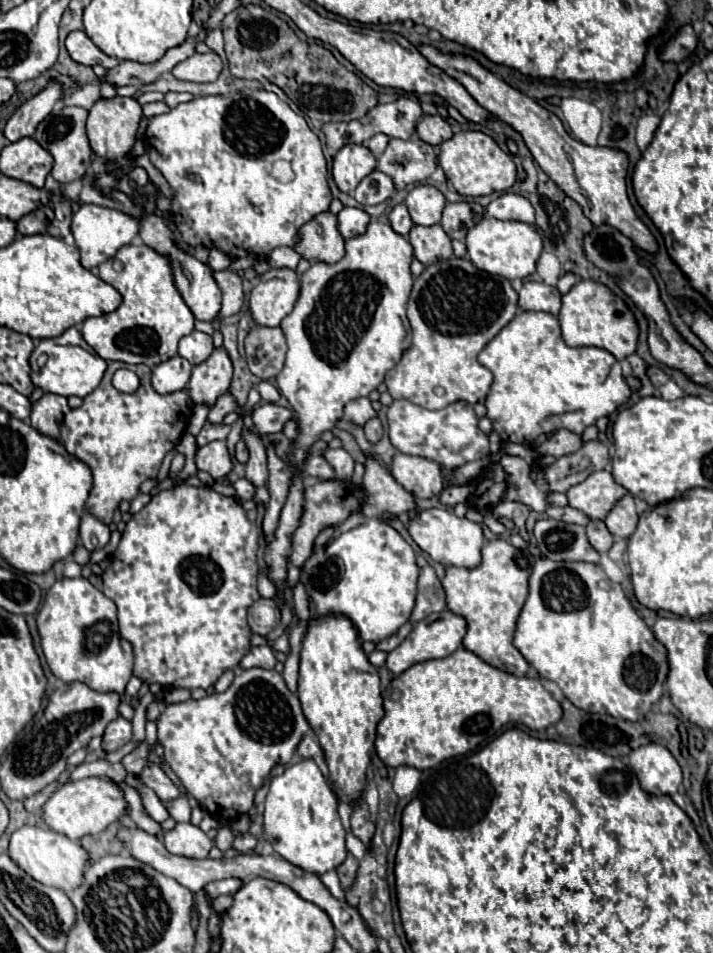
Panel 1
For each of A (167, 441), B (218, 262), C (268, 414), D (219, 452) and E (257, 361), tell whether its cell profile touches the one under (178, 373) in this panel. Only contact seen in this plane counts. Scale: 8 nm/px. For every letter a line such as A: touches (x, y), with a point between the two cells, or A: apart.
A: touches (161, 393)
B: apart
C: apart
D: apart
E: apart

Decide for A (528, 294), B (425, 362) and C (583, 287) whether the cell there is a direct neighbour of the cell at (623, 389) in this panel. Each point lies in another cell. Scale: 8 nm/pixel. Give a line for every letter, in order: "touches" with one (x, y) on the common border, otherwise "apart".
A: touches (538, 311)
B: touches (484, 347)
C: touches (583, 346)

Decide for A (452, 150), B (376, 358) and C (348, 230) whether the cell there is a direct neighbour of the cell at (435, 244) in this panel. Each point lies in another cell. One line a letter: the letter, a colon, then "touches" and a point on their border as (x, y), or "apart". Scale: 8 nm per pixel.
A: apart
B: touches (411, 246)
C: apart

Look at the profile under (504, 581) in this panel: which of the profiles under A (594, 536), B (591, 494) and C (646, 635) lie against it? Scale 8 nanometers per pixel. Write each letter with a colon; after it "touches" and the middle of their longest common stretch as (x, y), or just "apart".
A: apart
B: apart
C: touches (518, 617)

